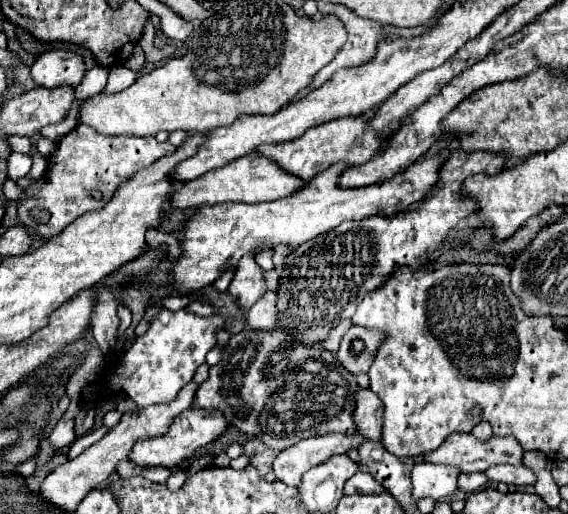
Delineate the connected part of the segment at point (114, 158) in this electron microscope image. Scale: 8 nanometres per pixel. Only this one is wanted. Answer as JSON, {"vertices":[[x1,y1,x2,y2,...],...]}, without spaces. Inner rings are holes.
{"vertices":[[79,124,75,130,57,140,55,152,47,158,45,174,23,190,25,198,17,200,17,218,41,240,57,238,75,218,91,210,101,210,115,196,115,190,127,182,127,178,133,178,139,170,173,152,175,146,171,142,157,142,151,136,105,136],[33,210,43,210,47,218,39,220]]}

